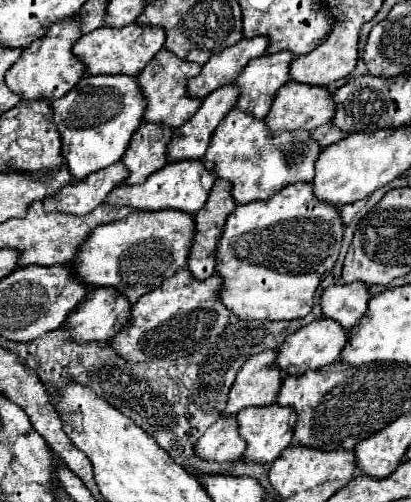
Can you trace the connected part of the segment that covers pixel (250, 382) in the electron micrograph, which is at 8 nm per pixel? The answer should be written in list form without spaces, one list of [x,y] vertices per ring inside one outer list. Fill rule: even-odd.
[[[268,350],[246,360],[230,388],[222,416],[236,416],[246,406],[272,406],[276,402],[282,378],[274,358],[276,352]]]

